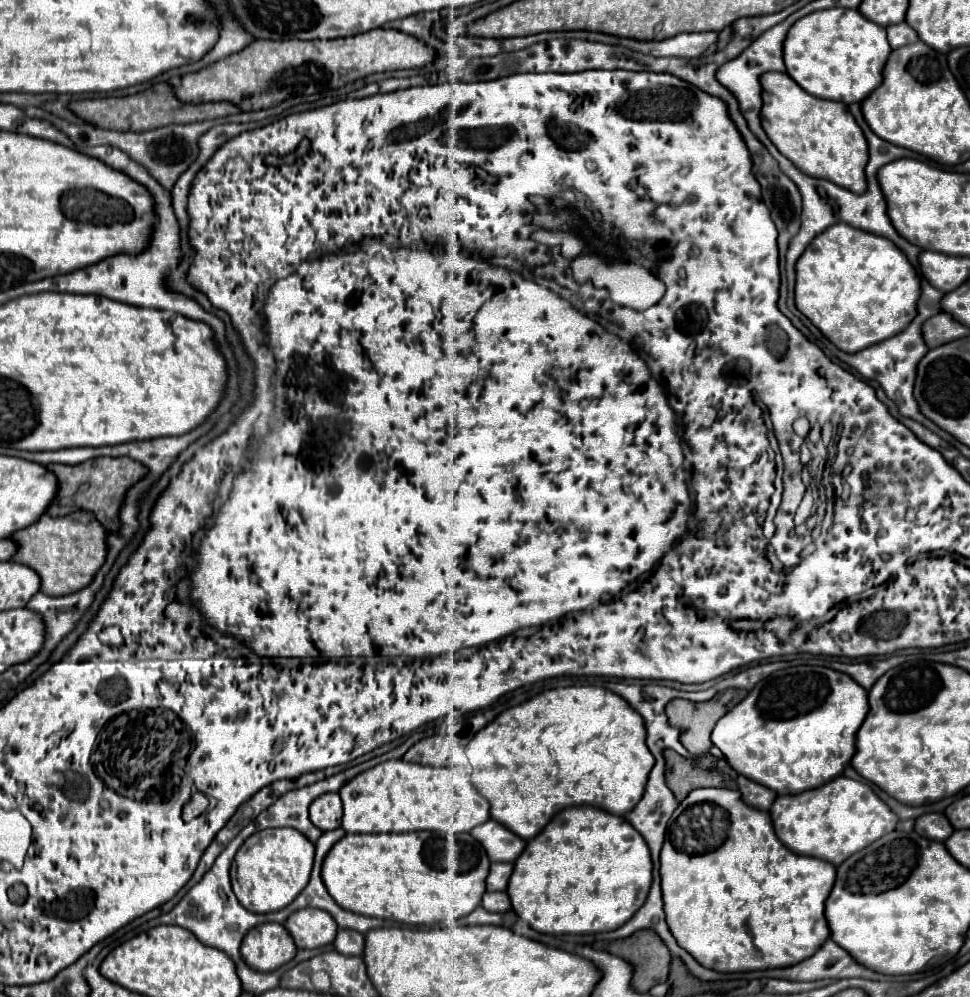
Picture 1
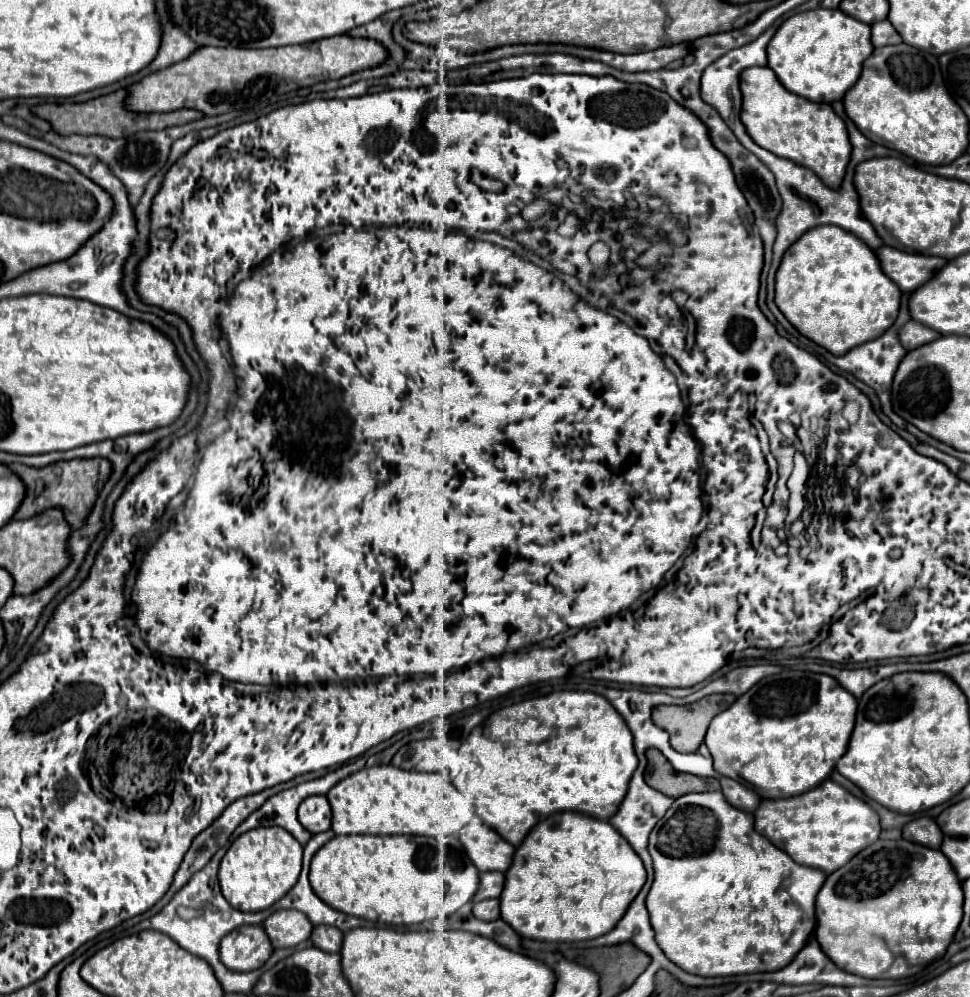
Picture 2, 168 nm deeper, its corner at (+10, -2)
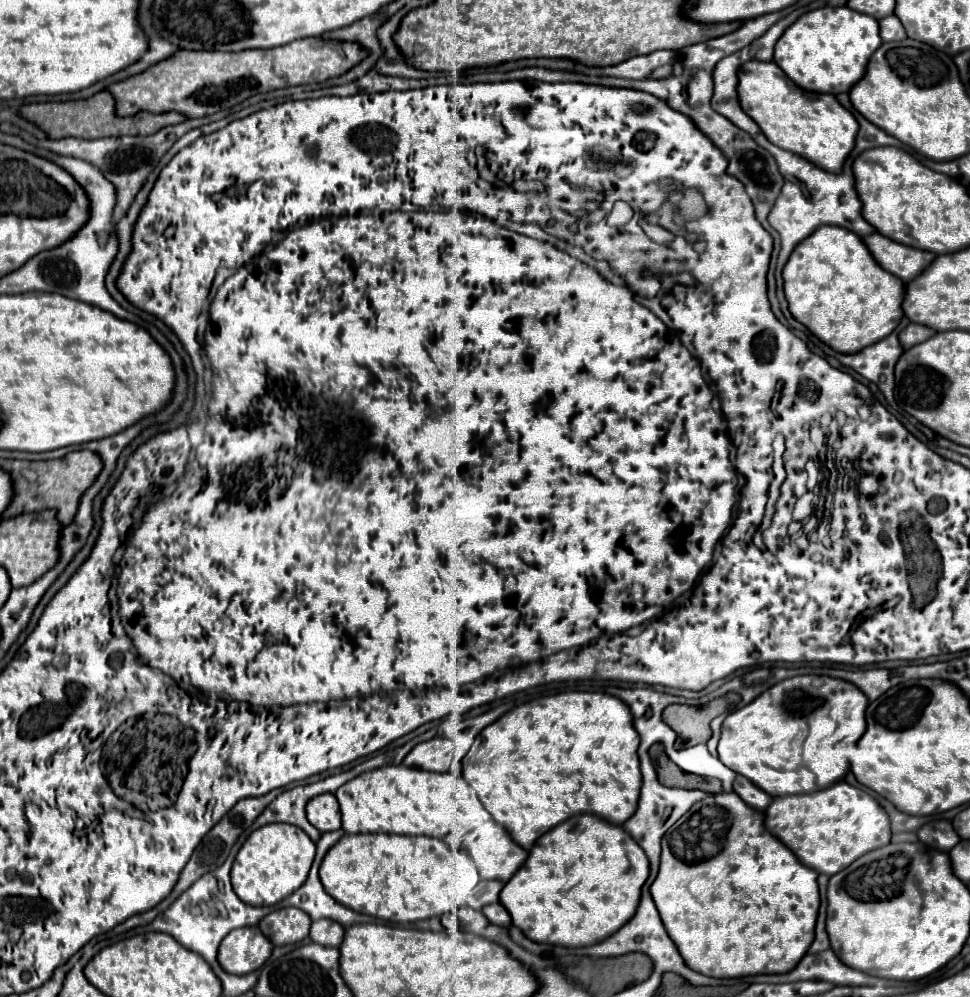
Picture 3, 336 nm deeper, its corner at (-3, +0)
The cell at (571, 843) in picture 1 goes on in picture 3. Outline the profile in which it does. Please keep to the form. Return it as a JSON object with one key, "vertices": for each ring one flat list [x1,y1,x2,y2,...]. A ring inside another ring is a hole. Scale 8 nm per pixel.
{"vertices":[[578,814,536,840,528,860,504,884,500,904,510,912,512,924,532,942,564,948,590,946,612,936,612,932,618,932,634,916,640,900,640,888,646,882,648,872,650,868,644,850,622,826,610,824,594,814]]}

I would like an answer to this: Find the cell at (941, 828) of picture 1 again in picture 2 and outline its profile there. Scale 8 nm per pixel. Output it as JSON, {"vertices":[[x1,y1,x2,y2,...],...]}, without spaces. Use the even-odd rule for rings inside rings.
{"vertices":[[921,816,905,824,903,828,903,838,915,844,923,844,927,848,939,848,943,840,943,832,939,830,937,822,929,816]]}

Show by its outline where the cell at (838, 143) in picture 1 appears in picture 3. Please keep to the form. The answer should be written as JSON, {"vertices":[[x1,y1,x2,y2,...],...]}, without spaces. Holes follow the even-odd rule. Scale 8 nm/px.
{"vertices":[[750,60,740,66,736,90,742,110,760,126,774,146,800,154,828,172,840,172,846,156,854,148,858,122,834,94,802,90,782,72,780,66,760,60]]}

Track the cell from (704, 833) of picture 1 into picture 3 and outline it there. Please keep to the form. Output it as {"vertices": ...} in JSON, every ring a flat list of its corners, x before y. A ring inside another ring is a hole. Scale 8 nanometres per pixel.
{"vertices":[[716,794,716,796,708,796,704,800,700,800,698,804,694,804,666,834,662,840,662,860,660,860,660,870,656,880,650,886,650,894,652,900,660,912,660,918,668,930,670,940,676,944,678,952,682,954,684,962,688,968,704,974,704,976,712,976,712,978,742,978,742,976,752,976,752,974,784,974,788,970,792,970,802,956,808,952,812,940,814,940,814,924,816,924,816,916,818,916,818,906,820,906,820,894,818,894,818,872,808,868,806,864,800,864,800,860,796,860,796,856,792,856,792,852,788,848,784,848,784,844,780,844,780,840,776,840,766,828,764,828,764,816,762,812,756,812,754,808,748,808,740,796,732,794]]}

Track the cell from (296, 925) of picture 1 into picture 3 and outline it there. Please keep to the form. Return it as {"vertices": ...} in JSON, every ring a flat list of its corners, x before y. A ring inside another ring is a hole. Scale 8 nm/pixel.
{"vertices":[[280,908,264,916,258,928,274,946,284,946,302,942,310,932,310,924,310,916,300,908]]}

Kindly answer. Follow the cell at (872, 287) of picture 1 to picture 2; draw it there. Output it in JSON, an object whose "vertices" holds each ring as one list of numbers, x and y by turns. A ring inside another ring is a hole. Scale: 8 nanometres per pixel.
{"vertices":[[839,226,811,228,785,252,777,270,775,304,809,340,835,356,879,338,899,314,901,290,881,270,877,254]]}

